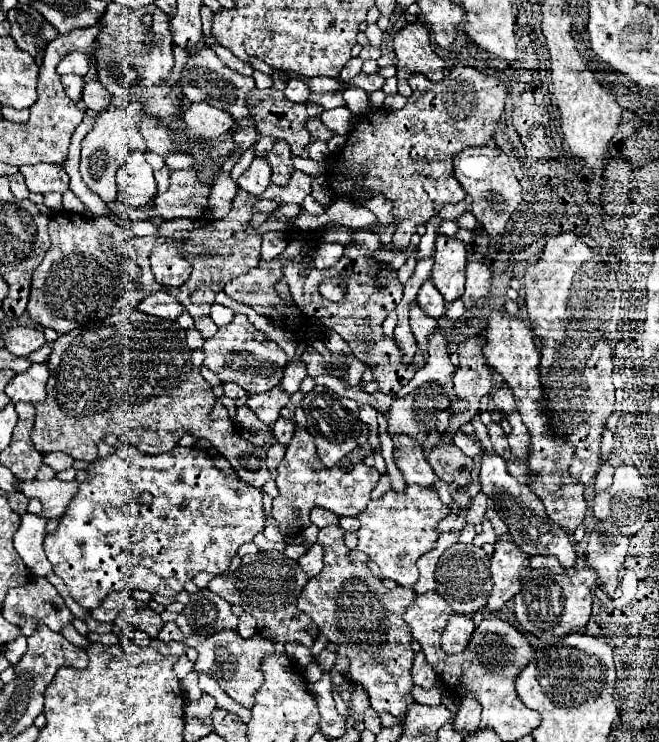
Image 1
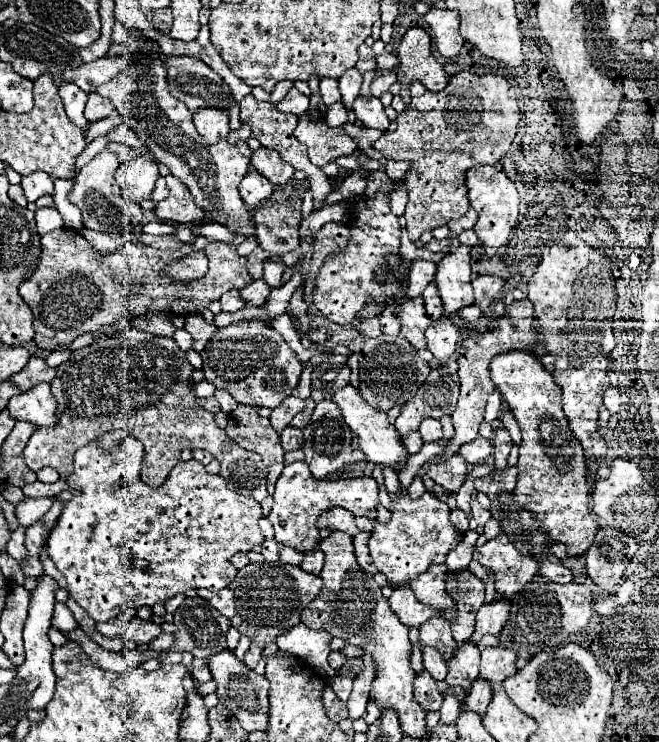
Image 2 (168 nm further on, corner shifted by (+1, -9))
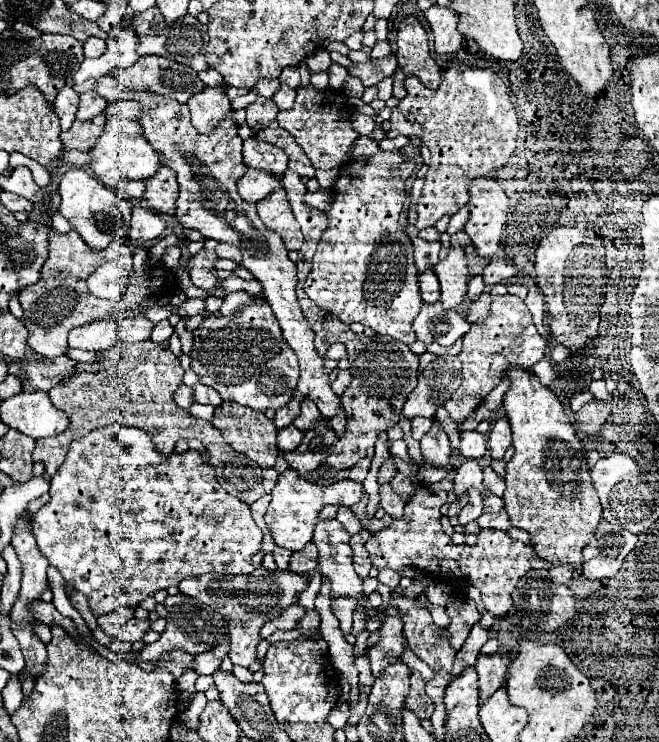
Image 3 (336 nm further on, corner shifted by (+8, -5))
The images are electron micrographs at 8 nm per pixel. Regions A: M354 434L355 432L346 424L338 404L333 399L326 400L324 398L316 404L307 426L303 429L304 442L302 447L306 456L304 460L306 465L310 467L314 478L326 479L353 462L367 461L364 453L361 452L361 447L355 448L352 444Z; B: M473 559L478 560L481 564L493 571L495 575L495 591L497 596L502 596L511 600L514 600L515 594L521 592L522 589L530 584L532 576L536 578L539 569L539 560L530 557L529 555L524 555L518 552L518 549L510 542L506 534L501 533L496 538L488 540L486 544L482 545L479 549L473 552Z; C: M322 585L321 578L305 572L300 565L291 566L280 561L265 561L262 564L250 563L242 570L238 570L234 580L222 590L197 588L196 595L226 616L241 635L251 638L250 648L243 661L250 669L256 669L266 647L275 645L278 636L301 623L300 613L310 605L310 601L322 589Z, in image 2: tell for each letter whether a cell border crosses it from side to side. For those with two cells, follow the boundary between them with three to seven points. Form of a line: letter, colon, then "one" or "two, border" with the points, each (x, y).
A: one
B: one
C: one

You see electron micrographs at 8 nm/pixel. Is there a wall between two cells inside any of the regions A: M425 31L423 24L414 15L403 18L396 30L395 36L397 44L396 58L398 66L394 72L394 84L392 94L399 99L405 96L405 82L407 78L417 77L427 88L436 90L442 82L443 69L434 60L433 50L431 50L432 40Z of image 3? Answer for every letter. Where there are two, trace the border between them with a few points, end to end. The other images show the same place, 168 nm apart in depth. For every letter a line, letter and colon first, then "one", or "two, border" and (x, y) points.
A: one

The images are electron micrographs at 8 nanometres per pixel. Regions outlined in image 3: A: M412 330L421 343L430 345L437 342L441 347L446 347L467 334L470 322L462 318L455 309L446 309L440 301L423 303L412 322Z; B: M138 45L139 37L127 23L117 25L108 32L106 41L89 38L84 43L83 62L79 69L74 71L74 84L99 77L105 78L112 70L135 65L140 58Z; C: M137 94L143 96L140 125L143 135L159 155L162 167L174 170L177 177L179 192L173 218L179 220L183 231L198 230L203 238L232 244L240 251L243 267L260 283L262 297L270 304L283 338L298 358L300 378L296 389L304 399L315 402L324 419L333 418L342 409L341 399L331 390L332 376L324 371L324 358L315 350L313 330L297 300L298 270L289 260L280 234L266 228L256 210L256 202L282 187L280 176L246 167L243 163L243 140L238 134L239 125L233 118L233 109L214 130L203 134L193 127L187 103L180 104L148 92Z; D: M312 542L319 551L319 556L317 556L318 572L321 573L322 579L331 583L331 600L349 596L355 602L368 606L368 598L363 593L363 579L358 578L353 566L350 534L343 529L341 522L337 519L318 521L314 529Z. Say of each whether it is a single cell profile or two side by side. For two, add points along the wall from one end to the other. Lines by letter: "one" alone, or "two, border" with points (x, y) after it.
A: one
B: two, border (106, 41), (105, 50), (101, 55), (96, 58), (84, 58)
C: two, border (247, 167), (236, 183), (236, 189), (244, 199), (255, 205)
D: one

